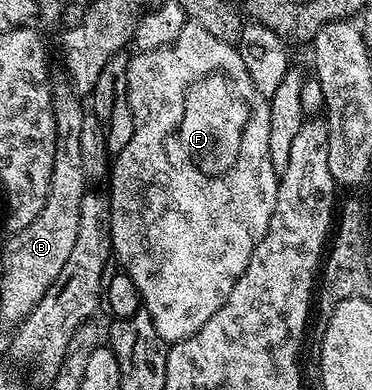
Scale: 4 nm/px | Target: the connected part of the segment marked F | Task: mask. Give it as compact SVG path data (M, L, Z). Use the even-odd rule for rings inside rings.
M191 21L185 22L182 33L178 33L178 37L172 44L174 44L174 49L163 47L153 51L136 51L128 60L126 85L128 86L128 106L133 115L132 136L122 150L115 152L114 162L110 167L112 195L110 194L108 199L110 225L112 226L112 249L115 258L117 260L120 258L119 266L132 278L134 285L138 285L143 310L150 313L150 317L154 321L154 329L158 329L164 342L169 345L198 333L198 329L202 329L202 325L206 325L206 321L210 321L210 317L214 317L214 313L218 313L218 309L222 309L226 297L230 297L230 289L234 289L238 277L242 277L242 273L252 256L252 250L256 248L260 238L268 231L270 217L274 213L274 205L276 204L276 185L278 182L278 173L270 161L268 115L266 113L260 115L254 111L248 111L244 107L242 119L218 117L220 111L216 109L214 103L228 103L228 91L222 89L222 93L210 93L210 91L214 91L212 87L220 87L220 85L212 85L212 77L216 71L214 67L242 65L239 50L233 44L218 41L213 35L206 33L206 29L202 29L202 25ZM200 37L204 37L202 45L204 45L206 53L200 53ZM208 109L216 109L216 111L212 111L212 115L216 115L216 117L202 119L202 113L210 113Z

